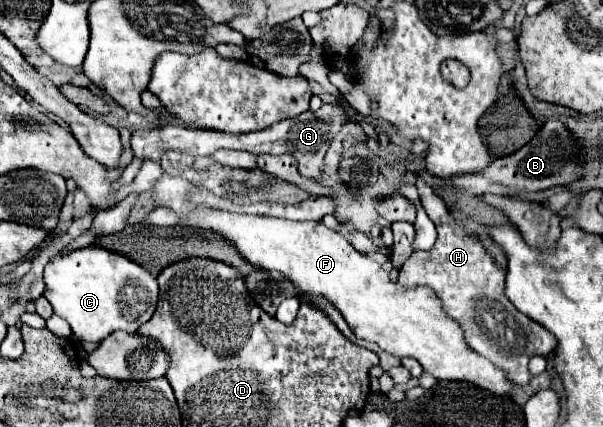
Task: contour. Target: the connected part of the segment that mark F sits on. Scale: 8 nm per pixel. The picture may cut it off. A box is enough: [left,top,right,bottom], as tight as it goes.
[153,174,513,394]

